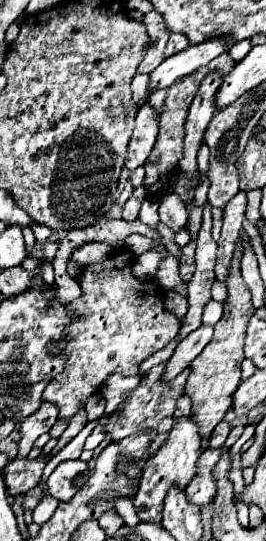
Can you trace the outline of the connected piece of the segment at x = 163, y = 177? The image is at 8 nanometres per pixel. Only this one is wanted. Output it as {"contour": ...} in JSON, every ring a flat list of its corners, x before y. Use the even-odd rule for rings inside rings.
{"contour":[[222,54,220,58,216,58,214,62,210,62,208,66,196,70,194,74,186,76,184,80,176,82,174,86,168,88,168,94,166,94,166,100,164,100,164,108,162,108,162,114,160,114,160,134,158,134,158,140,154,144,154,150,150,152,150,158,144,162,144,168,146,168,146,178,144,178,144,188,146,188,146,194,148,198,152,200,158,200,160,196,164,196,170,186,174,184,174,174,176,174,176,168,178,168,178,162,182,160,182,142,184,142,184,124,186,124,186,114,188,114,188,108,190,108,190,102,194,100,194,94,198,92,198,86,202,82,202,78,206,78,206,74,212,74,214,70,218,70,218,74,222,74,222,80,226,78,226,74,230,74,230,70,234,68,234,60,230,58,230,54]]}

